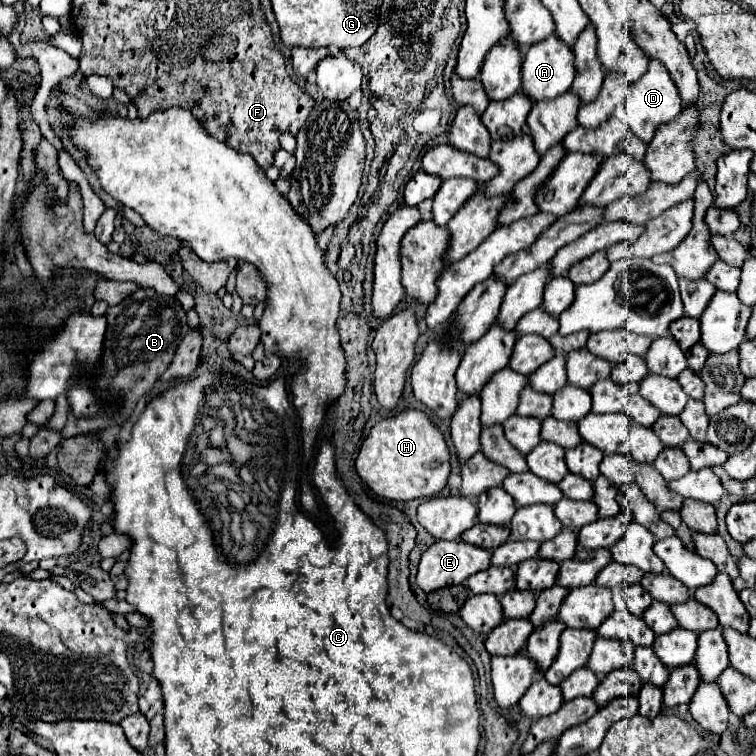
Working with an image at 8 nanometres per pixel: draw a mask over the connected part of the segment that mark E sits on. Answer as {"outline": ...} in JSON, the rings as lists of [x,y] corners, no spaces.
{"outline":[[[439,540],[435,544],[431,544],[419,562],[419,572],[417,572],[417,584],[425,590],[425,592],[433,592],[439,590],[443,586],[453,586],[453,584],[463,584],[471,574],[479,572],[479,570],[487,570],[491,564],[491,552],[483,550],[479,546],[469,546],[467,542],[447,542],[447,540]]]}

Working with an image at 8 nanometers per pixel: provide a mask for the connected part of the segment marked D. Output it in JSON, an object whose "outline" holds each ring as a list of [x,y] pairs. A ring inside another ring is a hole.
{"outline":[[[649,60],[647,72],[637,82],[630,83],[625,80],[625,100],[621,100],[617,104],[617,108],[611,116],[621,120],[625,126],[629,126],[635,132],[635,136],[641,138],[643,142],[651,142],[655,130],[661,124],[673,120],[681,110],[683,110],[683,100],[679,96],[675,82],[667,74],[667,68],[661,62]]]}

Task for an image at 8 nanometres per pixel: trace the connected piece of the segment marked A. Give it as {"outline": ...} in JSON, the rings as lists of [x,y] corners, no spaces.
{"outline":[[[555,34],[547,38],[547,42],[539,42],[539,46],[531,46],[531,50],[525,54],[523,66],[521,66],[521,90],[535,102],[545,98],[557,98],[563,92],[571,88],[571,82],[575,78],[575,66],[573,66],[573,50],[569,46],[563,46]]]}

